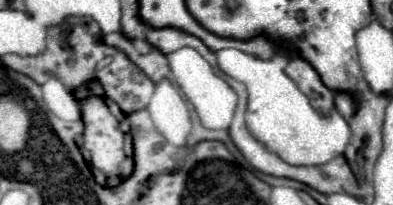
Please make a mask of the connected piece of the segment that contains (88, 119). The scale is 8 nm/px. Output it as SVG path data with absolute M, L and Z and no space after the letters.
M88 95L80 101L80 113L84 123L84 149L92 155L92 165L104 171L106 177L120 175L120 163L124 161L124 133L118 119L108 111L106 101L96 95Z

